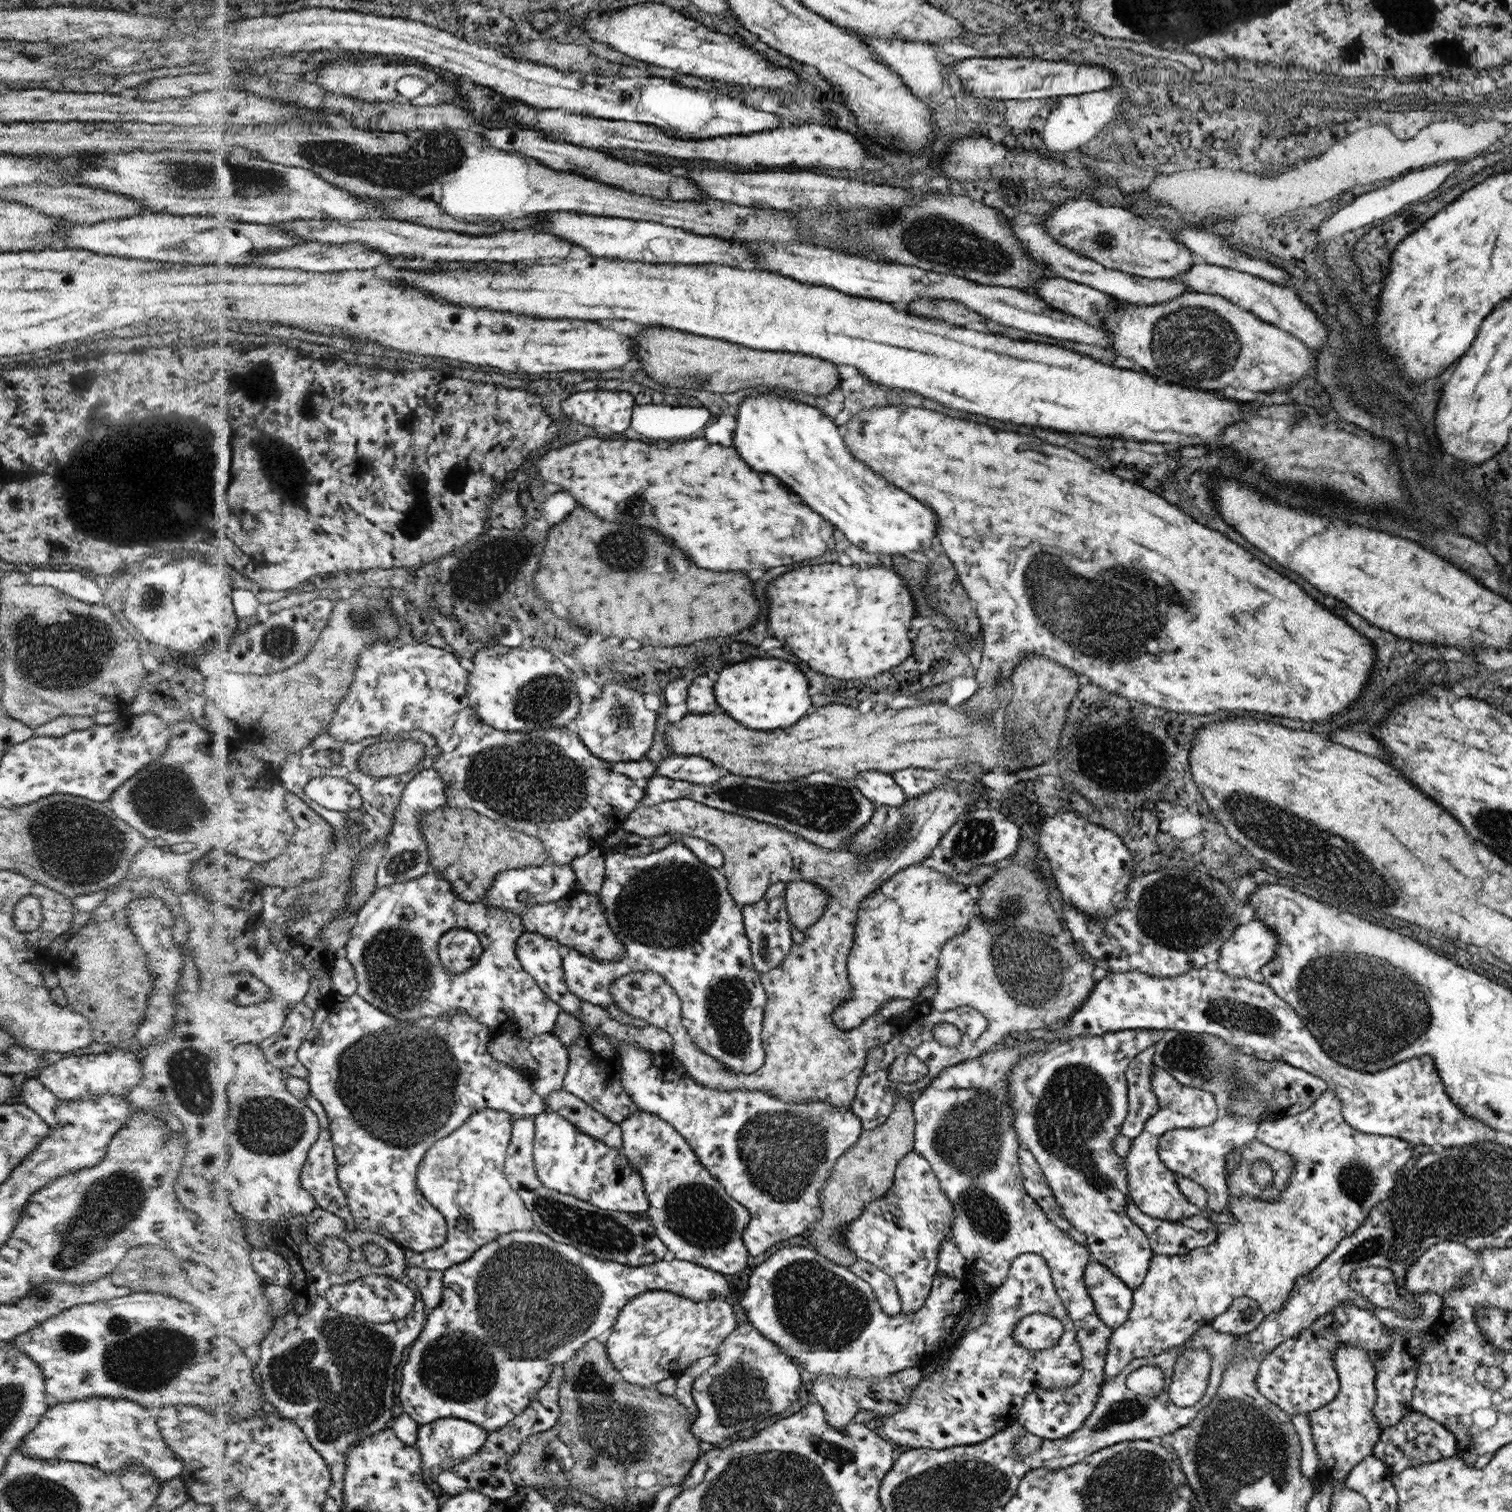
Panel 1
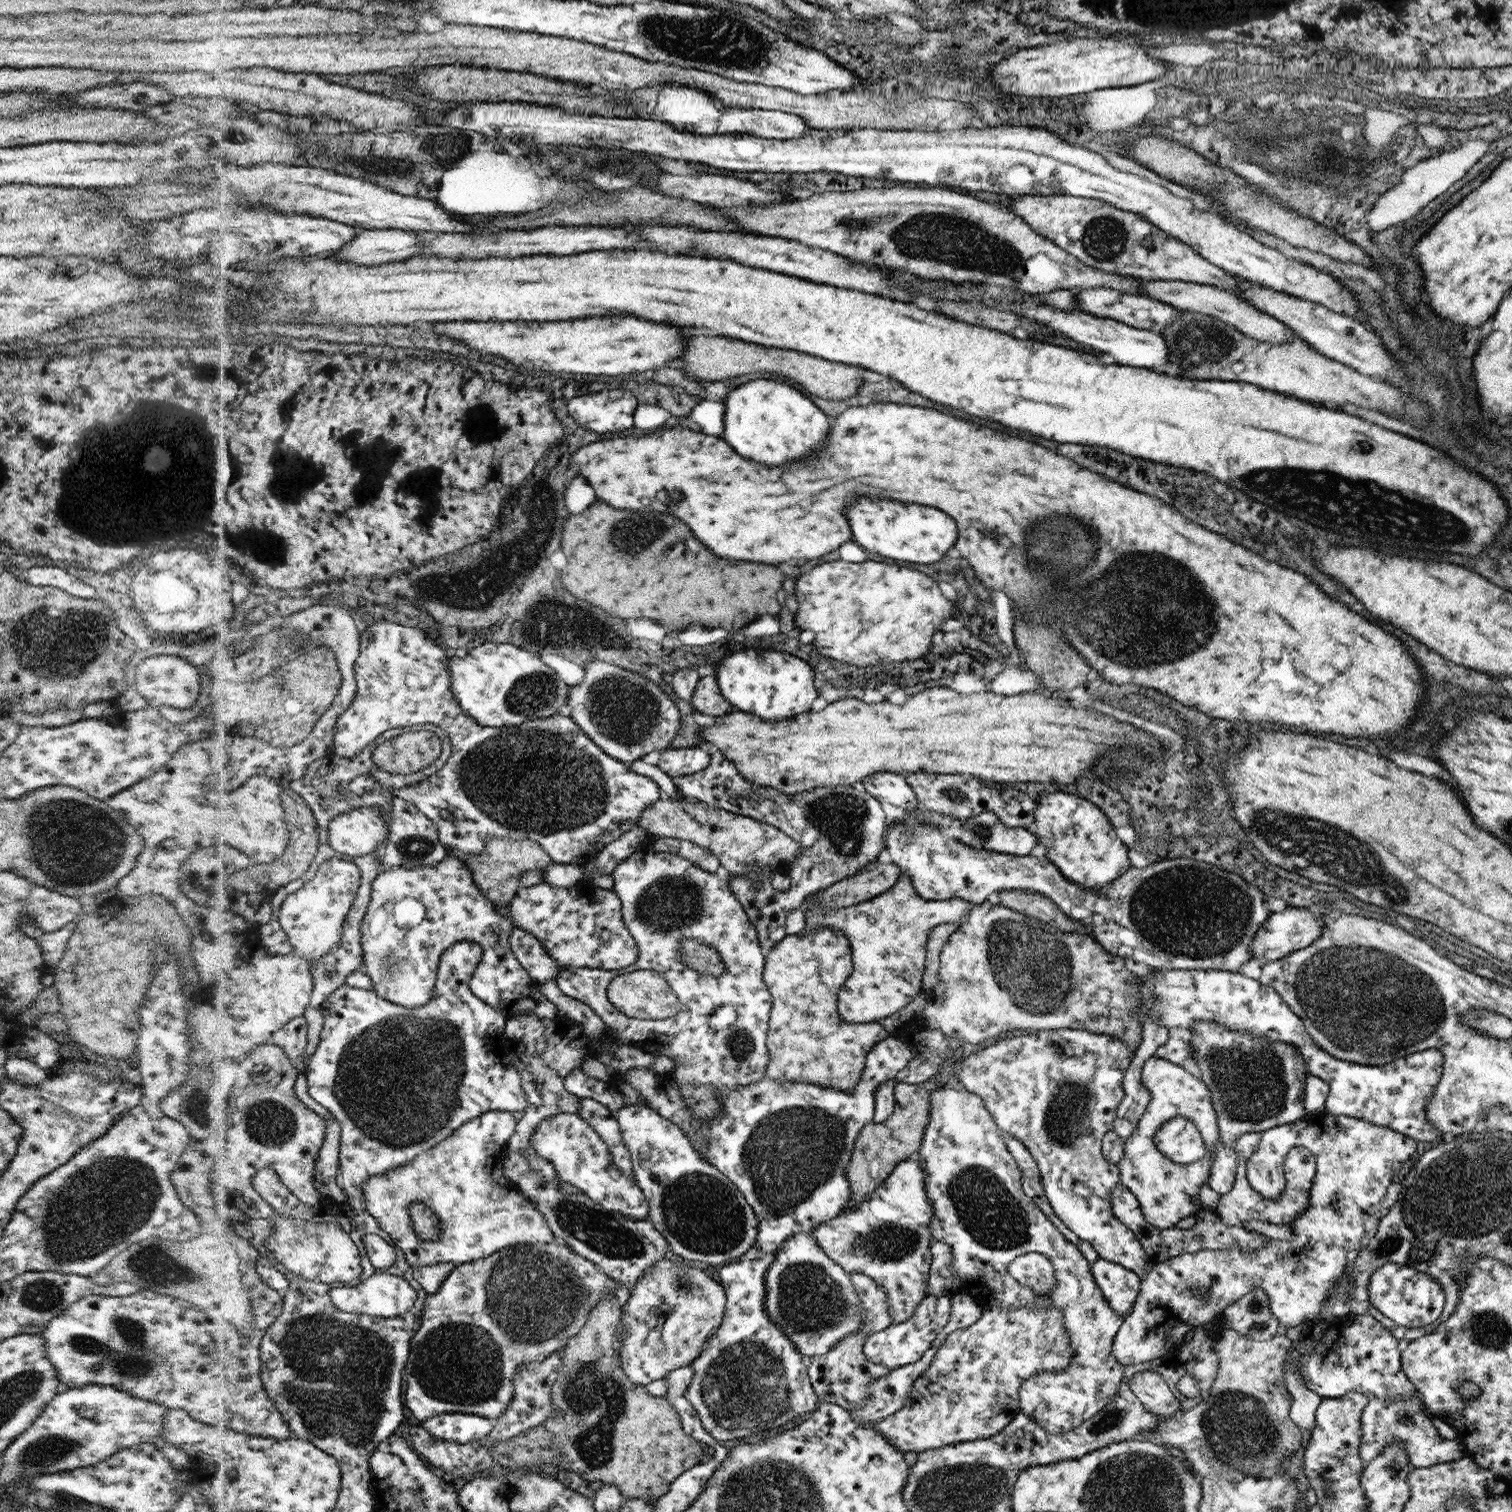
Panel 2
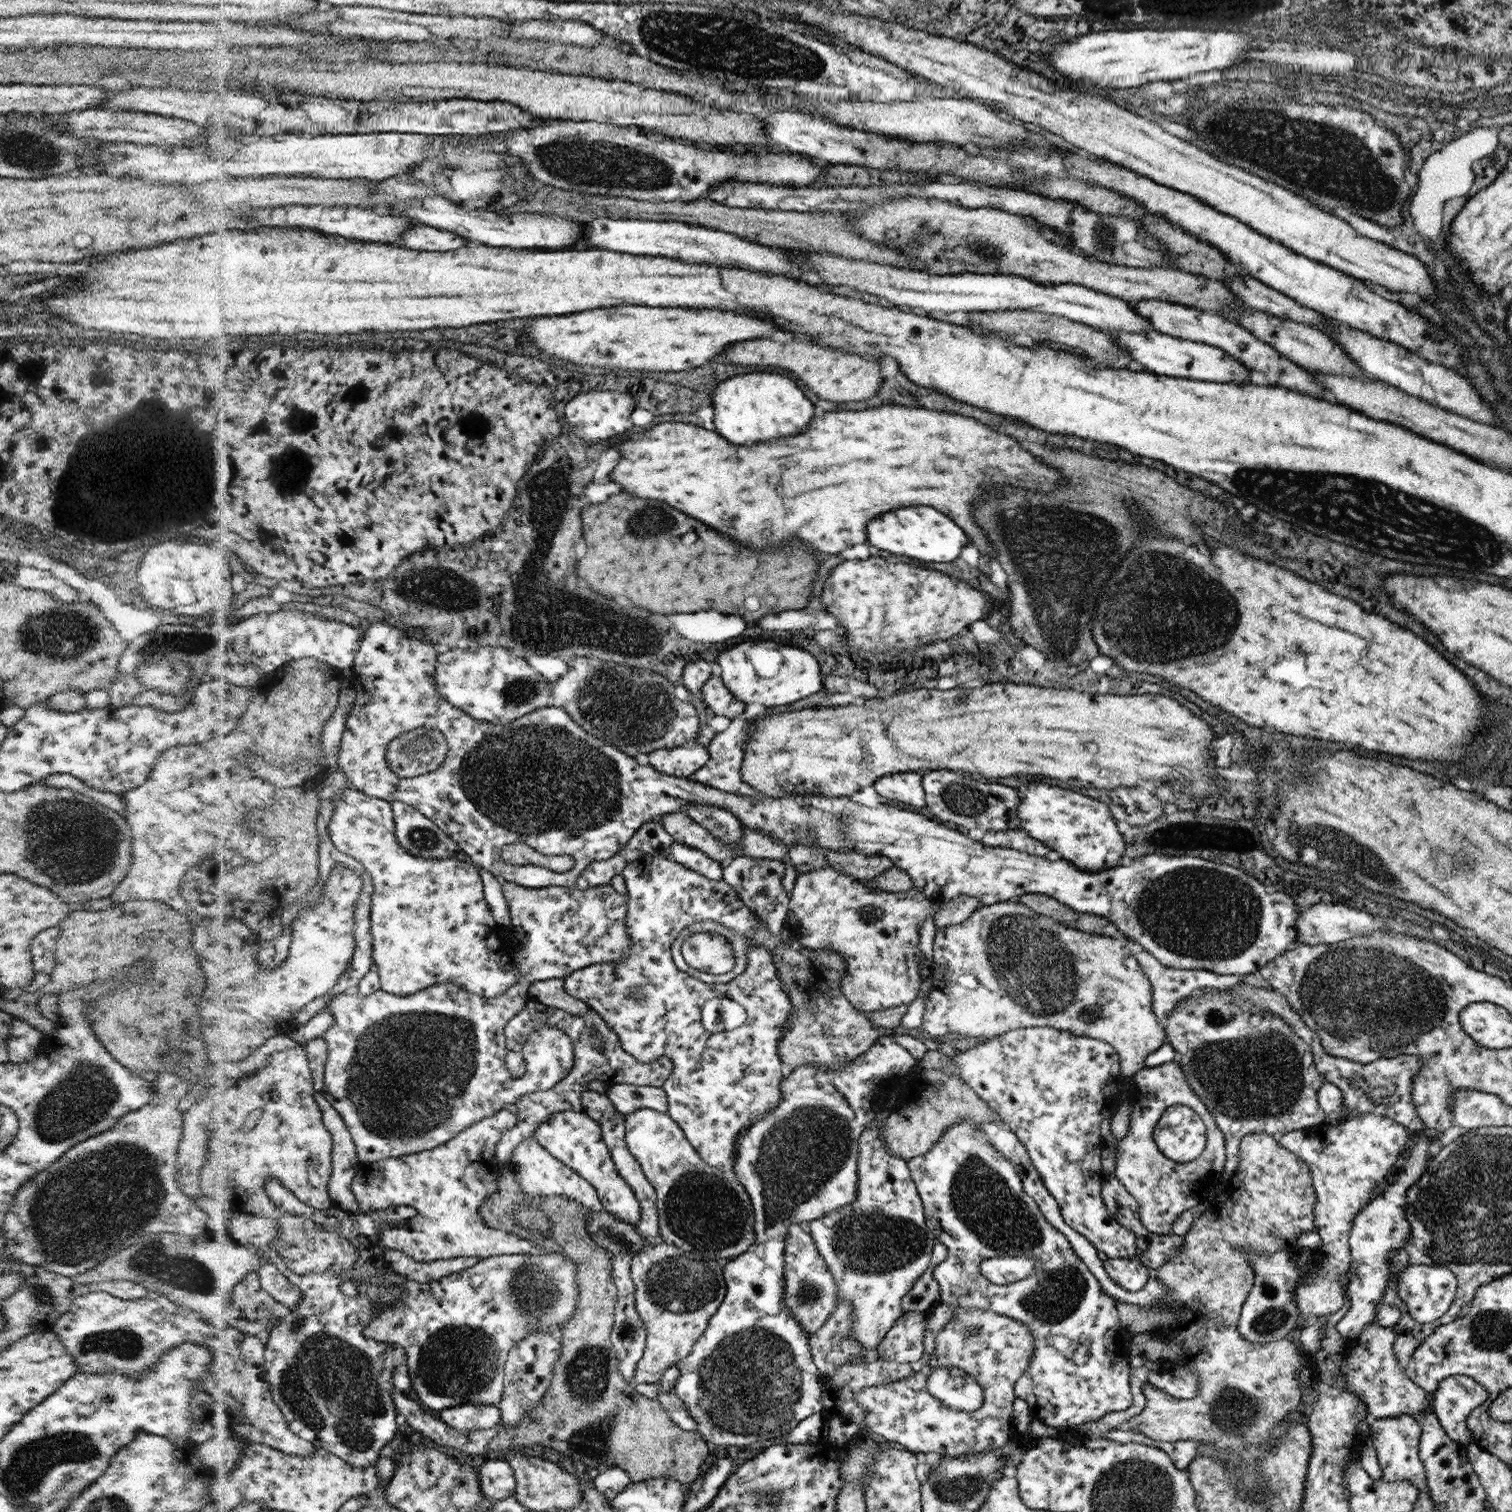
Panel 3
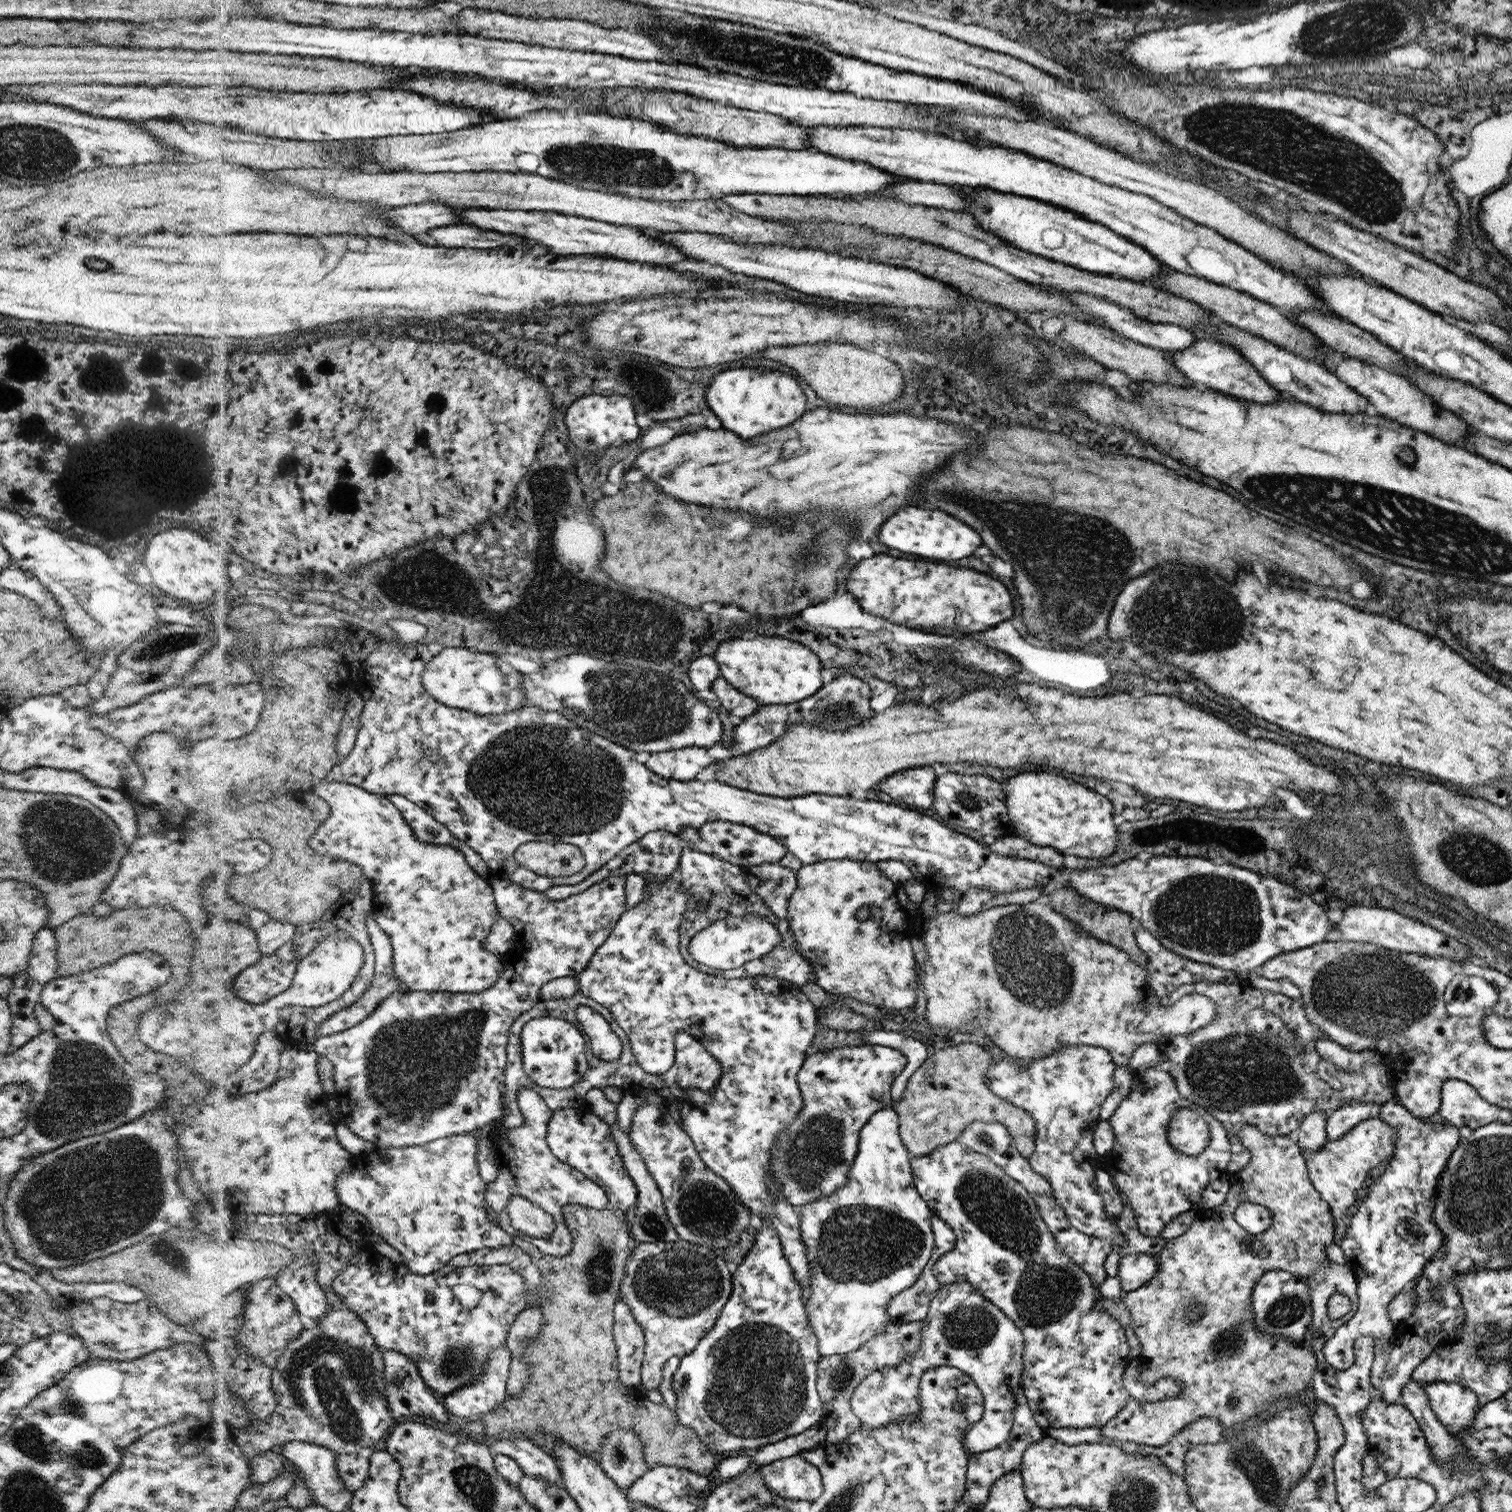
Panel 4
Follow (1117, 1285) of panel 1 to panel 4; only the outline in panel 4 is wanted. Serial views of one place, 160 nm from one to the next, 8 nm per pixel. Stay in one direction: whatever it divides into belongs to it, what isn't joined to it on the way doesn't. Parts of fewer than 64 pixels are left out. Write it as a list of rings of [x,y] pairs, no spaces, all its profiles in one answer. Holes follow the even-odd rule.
[[[1142,1252],[1127,1253],[1120,1256],[1117,1265],[1117,1280],[1123,1293],[1134,1291],[1149,1282],[1158,1272],[1158,1263],[1155,1256]]]

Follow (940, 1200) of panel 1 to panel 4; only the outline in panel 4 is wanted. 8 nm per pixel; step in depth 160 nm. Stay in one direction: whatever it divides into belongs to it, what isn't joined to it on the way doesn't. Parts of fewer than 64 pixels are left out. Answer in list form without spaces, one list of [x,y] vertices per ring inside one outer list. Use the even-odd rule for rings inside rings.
[[[893,1108],[875,1112],[861,1128],[858,1152],[847,1170],[843,1187],[829,1196],[815,1200],[797,1210],[800,1218],[799,1238],[806,1246],[810,1264],[810,1284],[804,1287],[807,1316],[811,1329],[818,1336],[821,1356],[853,1352],[875,1338],[889,1325],[886,1306],[901,1291],[911,1287],[922,1274],[933,1247],[930,1230],[930,1208],[914,1188],[910,1153],[898,1135],[898,1116]]]

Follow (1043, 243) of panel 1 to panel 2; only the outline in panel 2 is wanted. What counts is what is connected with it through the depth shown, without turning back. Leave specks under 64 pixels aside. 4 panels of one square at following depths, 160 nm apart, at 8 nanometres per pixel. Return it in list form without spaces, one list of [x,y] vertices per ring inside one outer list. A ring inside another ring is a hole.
[[[1144,280],[1140,284],[1140,288],[1142,288],[1141,295],[1170,304],[1181,311],[1187,309],[1191,312],[1205,313],[1206,315],[1217,317],[1219,320],[1233,325],[1247,336],[1260,340],[1259,342],[1285,344],[1285,342],[1289,342],[1289,339],[1302,340],[1298,334],[1294,334],[1292,330],[1289,330],[1286,324],[1281,324],[1274,318],[1263,314],[1258,308],[1253,308],[1246,303],[1246,300],[1241,299],[1233,292],[1227,292],[1214,286],[1207,286],[1207,284],[1180,280]]]

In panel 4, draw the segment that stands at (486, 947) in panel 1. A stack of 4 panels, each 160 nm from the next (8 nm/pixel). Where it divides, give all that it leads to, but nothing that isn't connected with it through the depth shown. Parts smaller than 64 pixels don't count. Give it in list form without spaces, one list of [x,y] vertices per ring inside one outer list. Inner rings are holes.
[[[321,781],[312,788],[321,798],[324,798],[331,805],[331,814],[327,821],[317,830],[315,836],[310,840],[310,845],[321,854],[331,855],[335,859],[349,861],[362,868],[365,876],[374,886],[375,911],[377,924],[389,935],[391,944],[394,948],[395,972],[400,982],[404,982],[408,991],[427,991],[427,992],[481,992],[494,986],[498,980],[501,969],[501,962],[498,955],[494,955],[484,947],[484,938],[490,934],[490,928],[495,919],[499,917],[495,903],[493,903],[493,888],[491,888],[491,875],[479,876],[478,872],[466,863],[466,857],[459,848],[447,844],[429,844],[423,842],[415,836],[415,831],[409,822],[405,821],[405,816],[399,810],[388,795],[378,795],[367,792],[367,789],[349,784],[346,782],[326,782]]]

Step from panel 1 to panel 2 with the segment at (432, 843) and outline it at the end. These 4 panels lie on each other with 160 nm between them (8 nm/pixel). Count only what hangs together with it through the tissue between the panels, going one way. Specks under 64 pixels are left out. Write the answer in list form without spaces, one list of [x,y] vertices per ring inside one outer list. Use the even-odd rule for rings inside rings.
[[[491,837],[486,840],[479,854],[464,853],[449,847],[448,854],[464,861],[470,868],[475,886],[493,904],[507,905],[520,887],[519,877],[525,870],[540,871],[552,862],[550,855],[532,840],[513,840],[505,837]]]

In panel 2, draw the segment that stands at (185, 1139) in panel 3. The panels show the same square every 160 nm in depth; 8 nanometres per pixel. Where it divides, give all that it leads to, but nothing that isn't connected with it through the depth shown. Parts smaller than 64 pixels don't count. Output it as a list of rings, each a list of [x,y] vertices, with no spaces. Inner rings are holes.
[[[332,858],[326,860],[320,865],[318,873],[305,884],[301,889],[295,891],[293,894],[286,896],[281,906],[280,921],[285,931],[288,933],[290,941],[294,944],[289,954],[280,954],[277,956],[269,955],[264,950],[264,947],[255,942],[253,938],[247,940],[239,940],[236,936],[231,936],[233,932],[221,932],[223,926],[217,926],[219,932],[213,933],[207,940],[205,938],[193,939],[190,942],[190,957],[197,970],[198,980],[191,985],[187,977],[184,979],[184,999],[185,1008],[187,1010],[187,1035],[190,1042],[190,1051],[188,1056],[188,1073],[184,1081],[178,1088],[180,1092],[180,1123],[187,1129],[190,1136],[187,1148],[181,1153],[177,1160],[175,1168],[171,1172],[170,1180],[173,1189],[179,1197],[179,1201],[183,1202],[183,1206],[187,1206],[191,1212],[197,1214],[199,1222],[203,1226],[217,1222],[217,1200],[211,1198],[217,1193],[225,1192],[226,1195],[232,1198],[233,1207],[236,1212],[248,1218],[275,1218],[275,1211],[269,1205],[269,1202],[262,1198],[254,1188],[254,1179],[258,1176],[261,1170],[273,1169],[279,1175],[281,1181],[287,1186],[290,1192],[295,1194],[297,1199],[301,1200],[309,1207],[317,1207],[324,1201],[324,1197],[319,1193],[318,1188],[315,1188],[315,1166],[317,1166],[317,1159],[320,1148],[323,1146],[325,1137],[327,1136],[326,1120],[314,1109],[309,1108],[299,1097],[295,1090],[295,1083],[298,1076],[301,1075],[298,1069],[298,1064],[293,1064],[289,1055],[284,1048],[277,1046],[271,1042],[272,1036],[286,1024],[289,1024],[294,1018],[303,1016],[306,1013],[307,1007],[311,1004],[312,992],[314,989],[314,974],[313,966],[315,962],[321,960],[325,955],[335,952],[340,947],[342,941],[342,934],[344,932],[344,924],[346,923],[347,915],[355,902],[357,893],[361,888],[362,874],[358,864],[354,861],[348,862],[339,858]]]

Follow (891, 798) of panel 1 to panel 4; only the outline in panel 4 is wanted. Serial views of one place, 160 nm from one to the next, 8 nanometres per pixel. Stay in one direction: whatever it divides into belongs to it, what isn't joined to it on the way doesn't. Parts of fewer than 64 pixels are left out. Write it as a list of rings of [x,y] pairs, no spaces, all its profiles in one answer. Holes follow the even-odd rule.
[[[934,766],[913,767],[897,772],[879,782],[878,788],[892,802],[907,808],[931,808],[932,790],[938,771]]]

